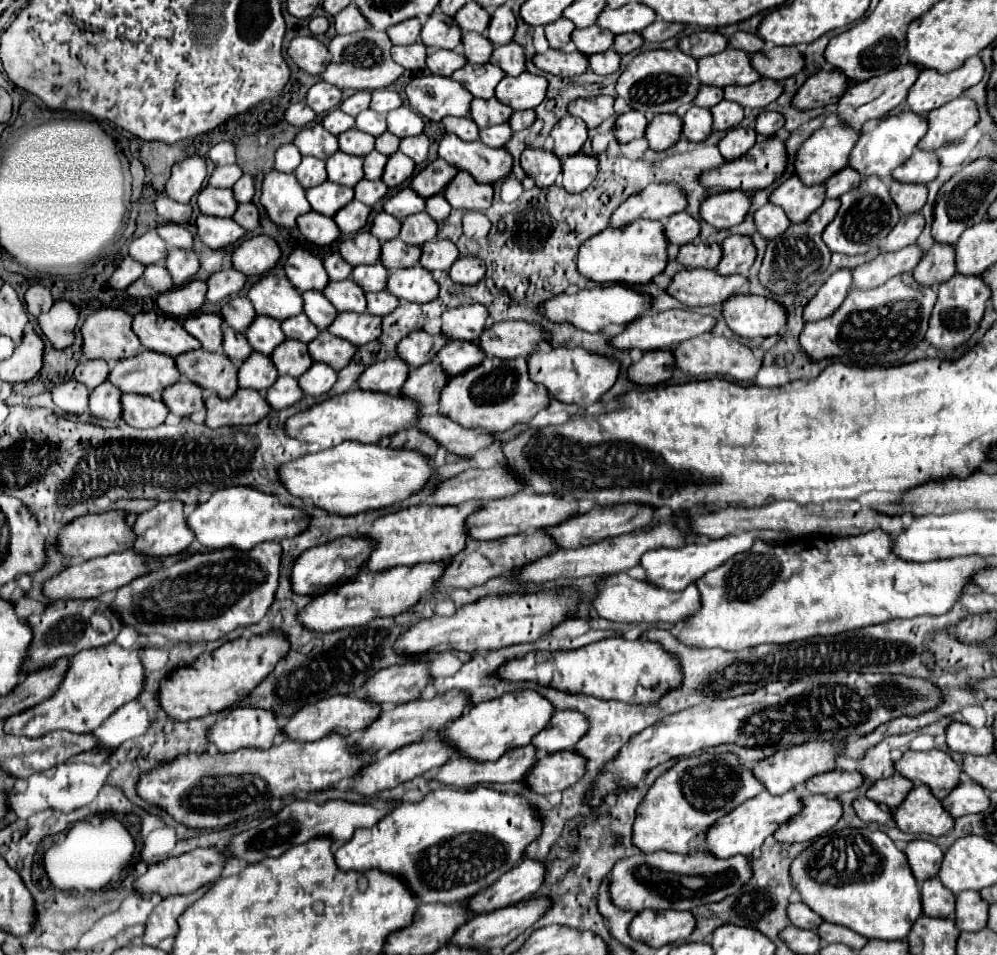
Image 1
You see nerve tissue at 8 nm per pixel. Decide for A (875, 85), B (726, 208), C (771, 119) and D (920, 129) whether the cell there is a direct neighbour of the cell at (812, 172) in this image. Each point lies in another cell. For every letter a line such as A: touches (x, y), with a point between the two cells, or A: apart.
A: touches (850, 128)
B: apart
C: apart
D: touches (851, 148)

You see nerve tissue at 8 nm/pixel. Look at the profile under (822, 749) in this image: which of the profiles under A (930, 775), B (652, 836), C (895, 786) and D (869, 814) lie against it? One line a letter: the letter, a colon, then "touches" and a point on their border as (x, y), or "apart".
A: apart
B: touches (758, 779)
C: apart
D: apart

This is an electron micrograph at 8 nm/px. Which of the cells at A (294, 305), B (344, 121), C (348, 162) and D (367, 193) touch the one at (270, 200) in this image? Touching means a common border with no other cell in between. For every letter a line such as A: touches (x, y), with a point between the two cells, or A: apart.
A: apart
B: apart
C: apart
D: apart

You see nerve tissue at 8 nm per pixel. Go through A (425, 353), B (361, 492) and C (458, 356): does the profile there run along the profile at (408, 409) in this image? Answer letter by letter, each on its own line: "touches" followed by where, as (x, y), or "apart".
A: apart
B: touches (343, 442)
C: apart

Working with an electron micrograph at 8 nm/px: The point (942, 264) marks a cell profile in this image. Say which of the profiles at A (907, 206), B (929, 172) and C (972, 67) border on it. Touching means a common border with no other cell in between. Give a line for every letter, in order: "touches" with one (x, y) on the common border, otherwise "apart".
A: apart
B: apart
C: apart

